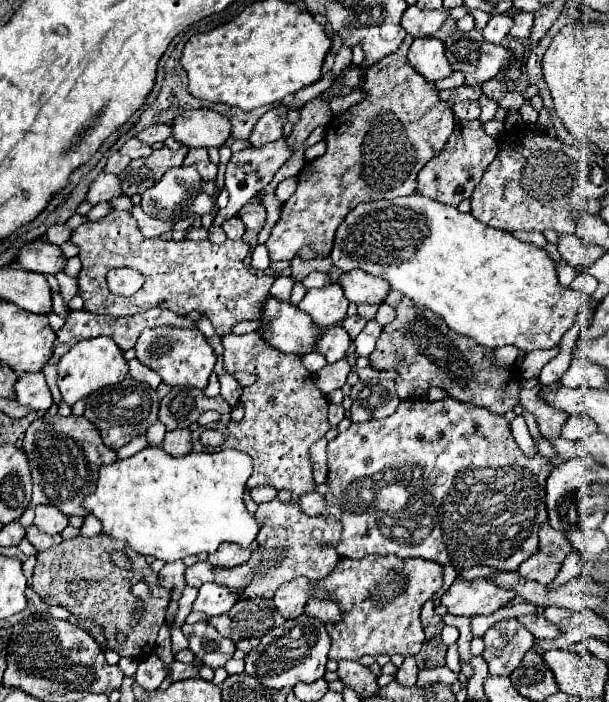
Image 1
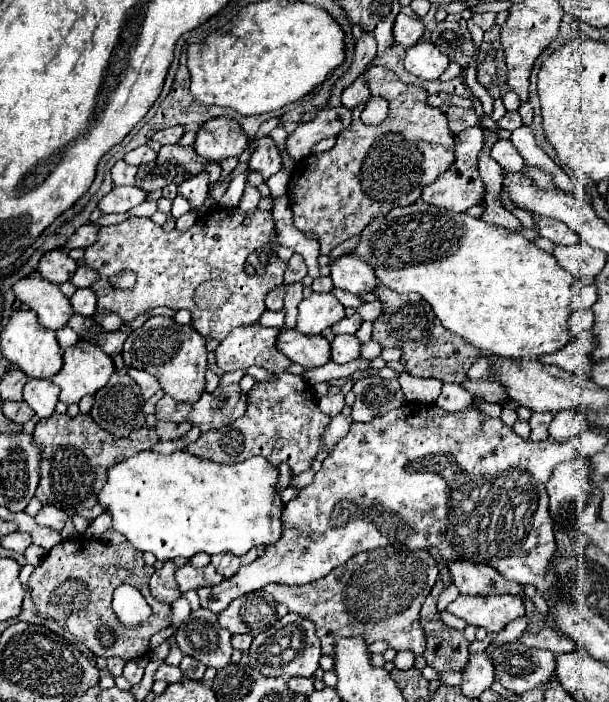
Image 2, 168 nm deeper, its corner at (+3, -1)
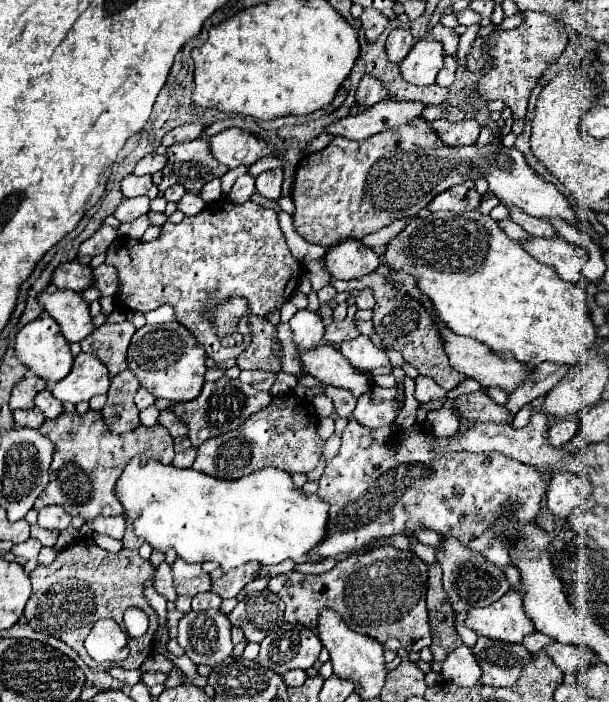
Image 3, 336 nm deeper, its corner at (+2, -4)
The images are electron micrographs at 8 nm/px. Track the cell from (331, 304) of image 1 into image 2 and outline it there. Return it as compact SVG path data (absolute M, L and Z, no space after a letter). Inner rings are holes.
M311 294L303 298L297 314L297 330L301 334L321 334L331 324L339 322L345 316L343 304L331 294Z

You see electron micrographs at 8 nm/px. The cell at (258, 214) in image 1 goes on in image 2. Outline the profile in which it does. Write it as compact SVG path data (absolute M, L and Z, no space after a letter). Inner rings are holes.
M247 184L247 186L245 186L245 192L243 192L243 196L241 196L239 208L241 208L241 210L251 210L251 208L255 208L255 206L259 204L259 200L261 200L259 190L257 190L253 184Z

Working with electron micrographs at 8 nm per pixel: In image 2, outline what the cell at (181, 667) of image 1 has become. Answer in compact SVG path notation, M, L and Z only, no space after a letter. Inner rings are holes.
M161 664L153 678L155 678L155 680L167 680L167 682L171 684L171 682L179 682L179 680L183 680L183 672L181 672L177 666Z

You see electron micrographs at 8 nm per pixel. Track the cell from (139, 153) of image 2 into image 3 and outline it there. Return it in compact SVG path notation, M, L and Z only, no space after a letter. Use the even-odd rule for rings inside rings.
M148 153L146 157L142 157L136 167L134 167L134 175L154 175L156 171L160 171L166 165L166 157L158 155L158 153Z

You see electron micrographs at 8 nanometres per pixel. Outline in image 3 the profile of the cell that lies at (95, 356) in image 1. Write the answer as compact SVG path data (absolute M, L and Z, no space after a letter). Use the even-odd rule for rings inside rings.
M78 353L72 371L52 387L52 395L62 403L68 401L76 405L80 401L90 401L94 395L106 393L108 387L110 373L106 371L106 365L90 353Z

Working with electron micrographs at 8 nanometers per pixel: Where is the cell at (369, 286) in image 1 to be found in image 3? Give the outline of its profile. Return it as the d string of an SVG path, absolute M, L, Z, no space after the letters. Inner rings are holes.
M346 239L346 243L330 247L326 253L326 269L334 279L360 279L376 271L378 265L380 257L354 239Z

